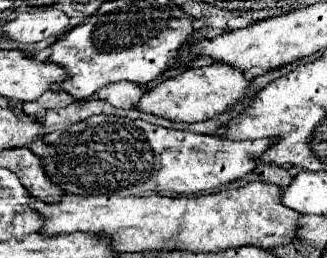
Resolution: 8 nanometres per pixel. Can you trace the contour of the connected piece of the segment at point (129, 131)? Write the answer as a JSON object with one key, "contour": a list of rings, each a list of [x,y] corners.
{"contour":[[[94,115],[68,127],[62,135],[48,137],[48,155],[42,161],[46,175],[74,195],[152,195],[160,191],[188,195],[226,187],[246,177],[274,141],[272,137],[232,141],[218,135],[166,129],[142,119]]]}

